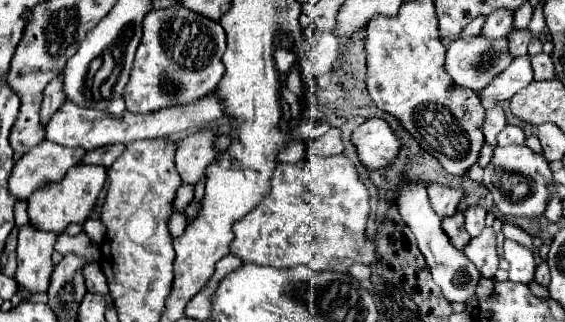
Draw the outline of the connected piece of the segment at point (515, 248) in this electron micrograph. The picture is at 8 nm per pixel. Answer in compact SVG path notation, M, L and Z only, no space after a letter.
M506 240L504 242L504 258L510 262L510 274L508 280L510 282L522 282L522 284L530 284L534 280L534 254L532 250L524 248L518 242Z

